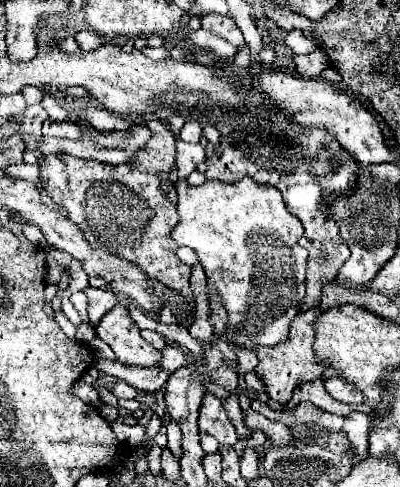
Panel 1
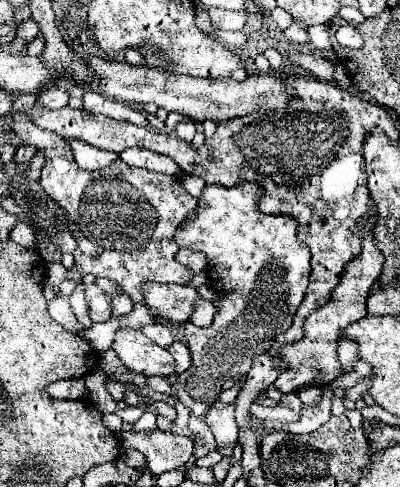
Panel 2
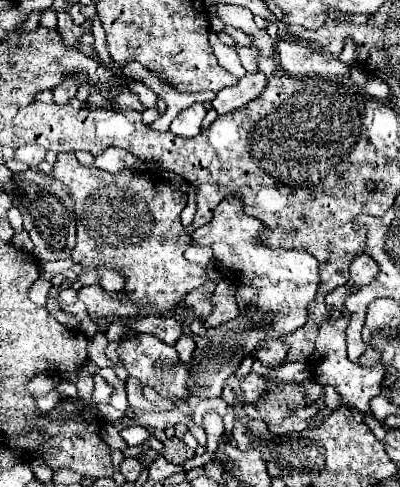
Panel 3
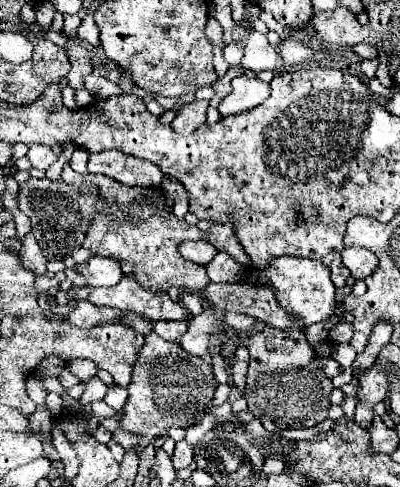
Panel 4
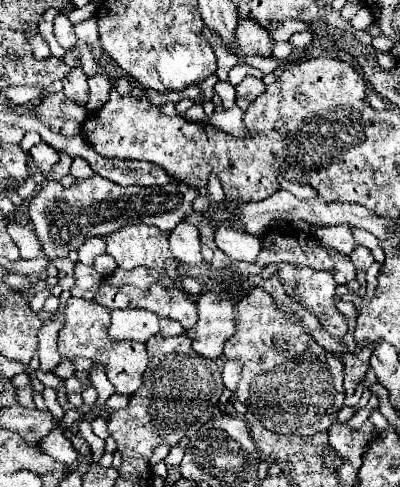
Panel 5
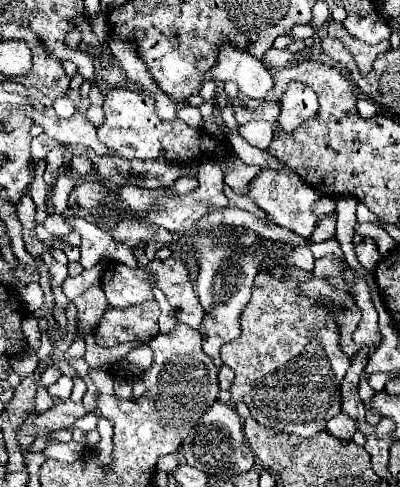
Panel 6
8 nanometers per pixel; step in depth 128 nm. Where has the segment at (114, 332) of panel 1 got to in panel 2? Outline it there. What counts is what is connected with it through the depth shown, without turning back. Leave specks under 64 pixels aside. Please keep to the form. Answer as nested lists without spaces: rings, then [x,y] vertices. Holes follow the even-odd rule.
[[[118,290],[116,296],[112,298],[112,316],[122,316],[122,314],[128,314],[132,310],[132,300],[122,292]],[[120,328],[112,342],[112,350],[124,366],[138,374],[174,374],[174,360],[168,350],[156,346],[140,330]]]

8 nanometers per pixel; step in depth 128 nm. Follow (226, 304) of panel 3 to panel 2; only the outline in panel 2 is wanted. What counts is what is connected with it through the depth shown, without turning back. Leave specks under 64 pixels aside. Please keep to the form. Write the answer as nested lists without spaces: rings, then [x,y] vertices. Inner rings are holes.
[[[200,298],[200,300],[196,302],[196,308],[194,308],[192,316],[190,316],[190,322],[192,322],[194,326],[206,328],[206,326],[212,324],[212,316],[214,316],[214,314],[216,314],[216,304]]]

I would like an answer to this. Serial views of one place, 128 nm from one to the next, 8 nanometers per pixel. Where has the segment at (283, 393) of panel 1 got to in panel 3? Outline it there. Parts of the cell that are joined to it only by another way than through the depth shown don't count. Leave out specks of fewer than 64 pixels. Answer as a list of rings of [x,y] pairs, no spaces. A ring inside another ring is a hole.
[[[362,254],[356,257],[356,260],[352,262],[349,270],[354,286],[366,286],[366,284],[370,284],[370,282],[374,280],[374,276],[378,274],[378,264],[376,264],[376,260],[372,260],[370,256]],[[324,318],[318,326],[318,336],[314,342],[314,352],[310,356],[310,362],[312,362],[314,374],[316,374],[320,384],[330,384],[330,386],[338,388],[342,402],[346,406],[358,408],[360,414],[364,414],[370,410],[370,406],[368,406],[370,398],[380,394],[380,386],[382,386],[382,378],[384,378],[384,366],[376,364],[372,368],[364,368],[364,366],[358,366],[358,364],[348,360],[346,340],[344,340],[346,326],[348,326],[348,318]],[[250,372],[240,380],[242,398],[244,403],[258,402],[260,396],[268,390],[268,384],[265,384],[262,376]]]

